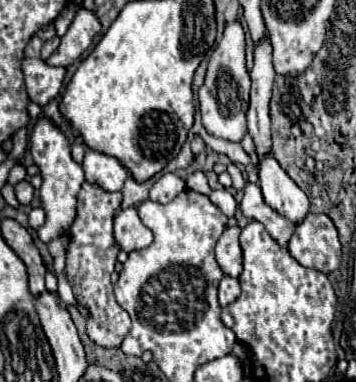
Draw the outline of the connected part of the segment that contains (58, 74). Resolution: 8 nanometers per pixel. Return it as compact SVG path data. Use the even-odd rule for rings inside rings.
M53 24L43 26L31 38L31 42L25 48L25 58L23 58L23 74L25 74L25 86L29 92L29 98L31 102L37 102L39 106L45 106L59 96L63 88L63 78L65 78L65 68L47 66L39 58L43 34L55 34Z

